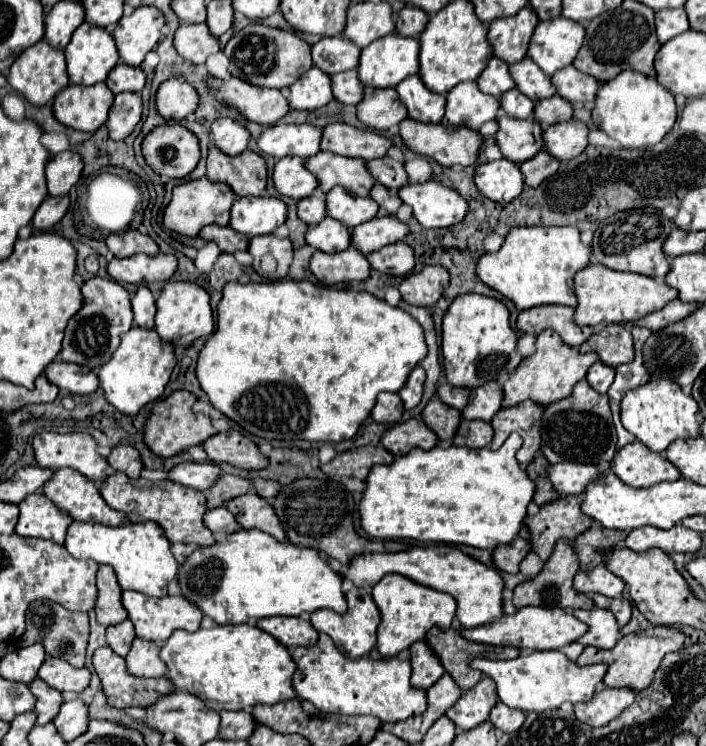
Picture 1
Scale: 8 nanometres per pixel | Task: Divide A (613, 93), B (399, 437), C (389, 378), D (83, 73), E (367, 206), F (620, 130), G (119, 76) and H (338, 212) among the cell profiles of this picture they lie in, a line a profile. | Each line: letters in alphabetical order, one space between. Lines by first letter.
A F
B
C
D
E H
G

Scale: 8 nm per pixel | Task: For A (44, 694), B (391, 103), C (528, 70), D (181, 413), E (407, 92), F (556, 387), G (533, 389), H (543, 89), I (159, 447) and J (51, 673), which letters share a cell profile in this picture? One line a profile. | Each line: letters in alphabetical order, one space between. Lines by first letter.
A
B
C H
D I
E
F G
J

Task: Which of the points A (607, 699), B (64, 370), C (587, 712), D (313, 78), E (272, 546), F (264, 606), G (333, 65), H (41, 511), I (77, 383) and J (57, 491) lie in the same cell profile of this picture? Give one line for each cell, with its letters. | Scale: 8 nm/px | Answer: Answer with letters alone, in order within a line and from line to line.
A C
B I
D
E F
G
H
J

